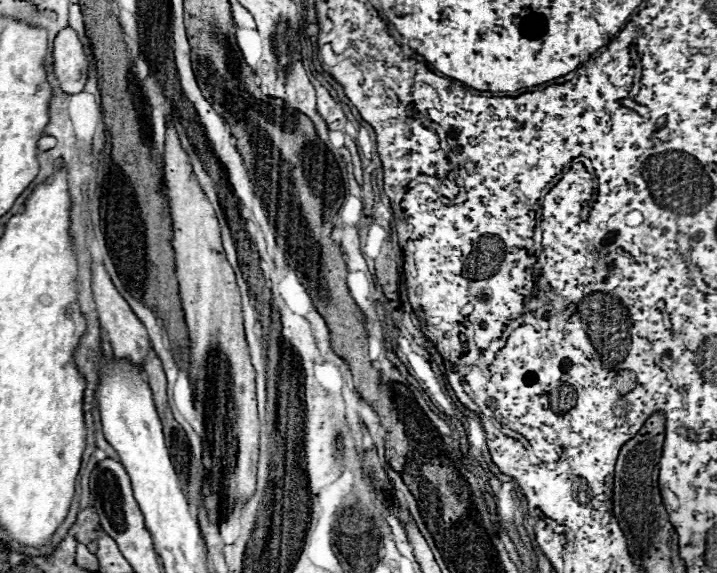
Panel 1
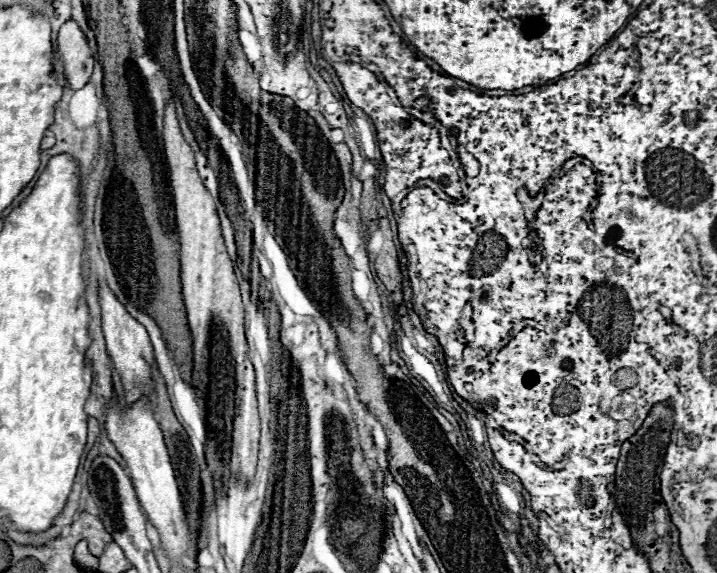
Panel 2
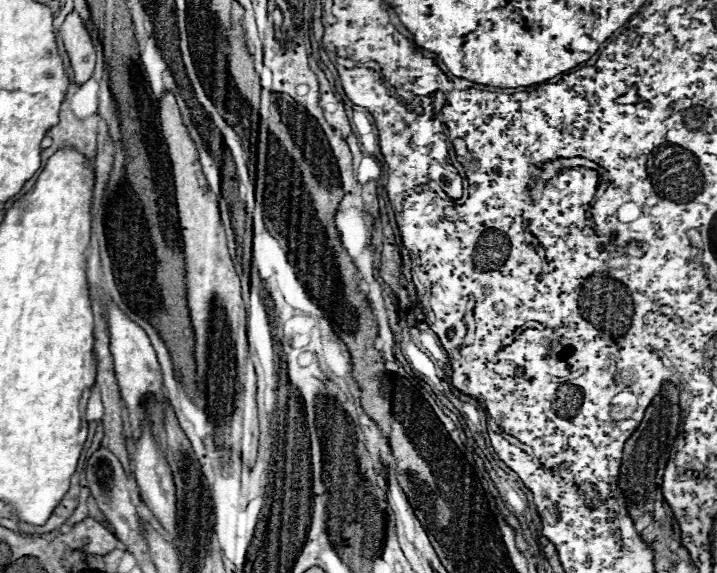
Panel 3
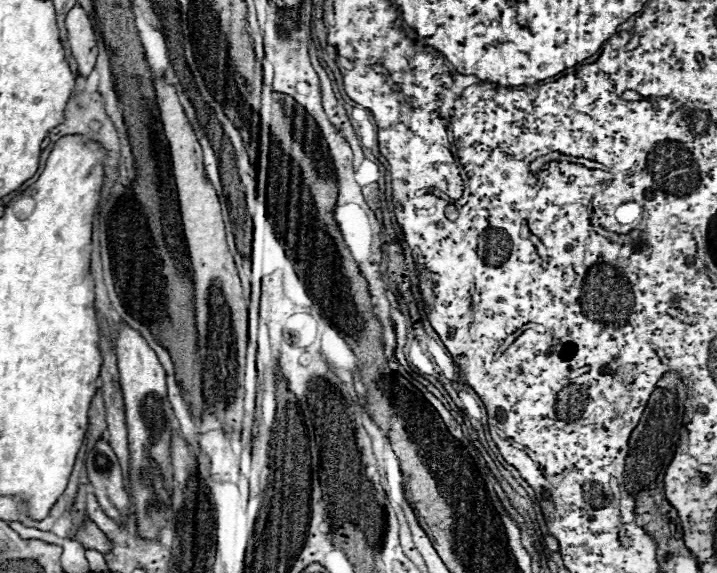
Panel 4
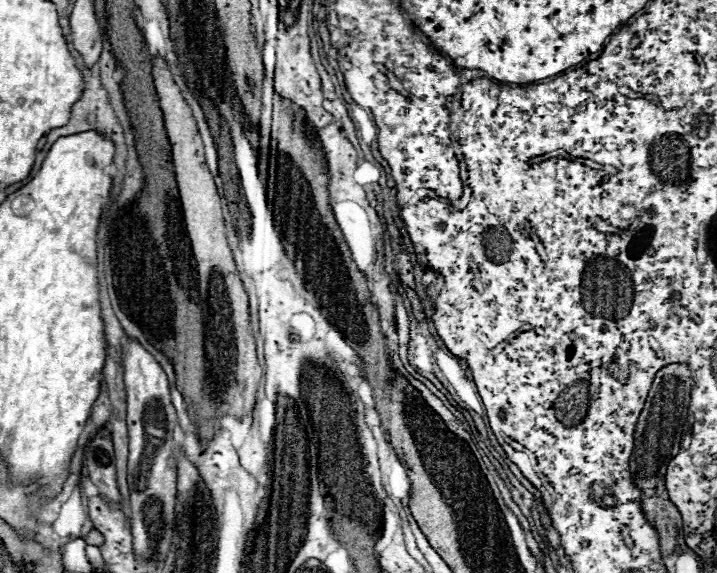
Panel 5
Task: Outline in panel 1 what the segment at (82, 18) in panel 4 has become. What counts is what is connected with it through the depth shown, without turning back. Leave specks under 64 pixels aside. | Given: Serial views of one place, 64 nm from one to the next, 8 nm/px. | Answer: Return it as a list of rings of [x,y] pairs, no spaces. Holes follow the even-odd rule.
[[[64,28],[54,40],[54,76],[60,82],[64,94],[82,92],[88,80],[88,60],[82,52],[82,44],[72,28]]]

